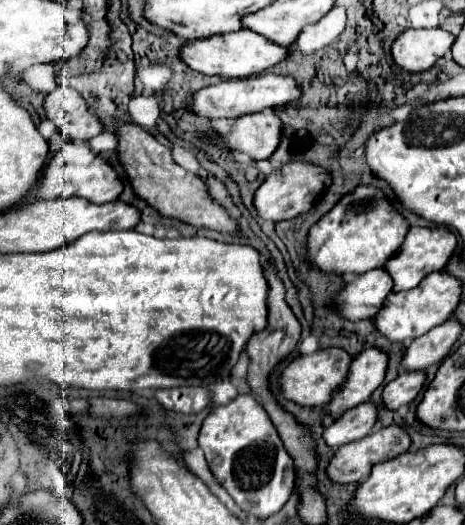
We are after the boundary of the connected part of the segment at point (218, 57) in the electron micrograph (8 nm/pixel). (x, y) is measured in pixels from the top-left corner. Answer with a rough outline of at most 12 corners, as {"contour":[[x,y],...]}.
{"contour":[[249,30],[179,48],[191,70],[223,80],[279,64],[287,50]]}

